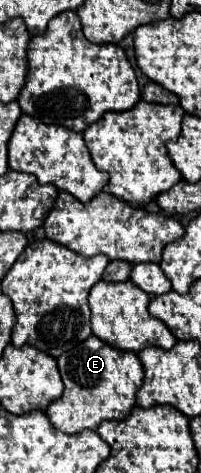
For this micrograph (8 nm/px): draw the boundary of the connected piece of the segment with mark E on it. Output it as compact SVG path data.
M89 336L77 348L61 354L57 358L57 364L65 384L65 392L61 400L49 404L45 414L51 424L65 434L97 430L97 426L105 420L125 420L125 416L129 416L135 406L135 394L145 378L137 354L117 350L101 342L97 336Z

